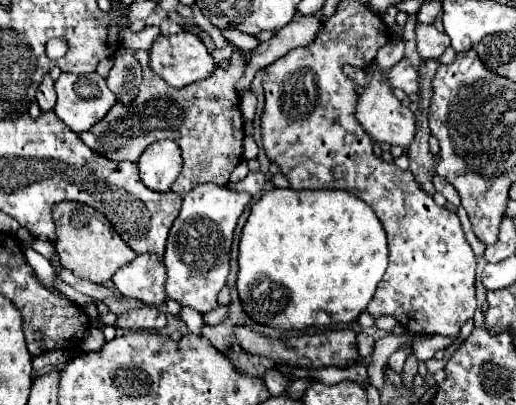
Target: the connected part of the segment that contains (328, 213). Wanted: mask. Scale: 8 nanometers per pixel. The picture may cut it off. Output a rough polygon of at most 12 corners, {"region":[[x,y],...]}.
{"region":[[270,190],[240,234],[244,312],[346,324],[388,266],[344,190]]}

